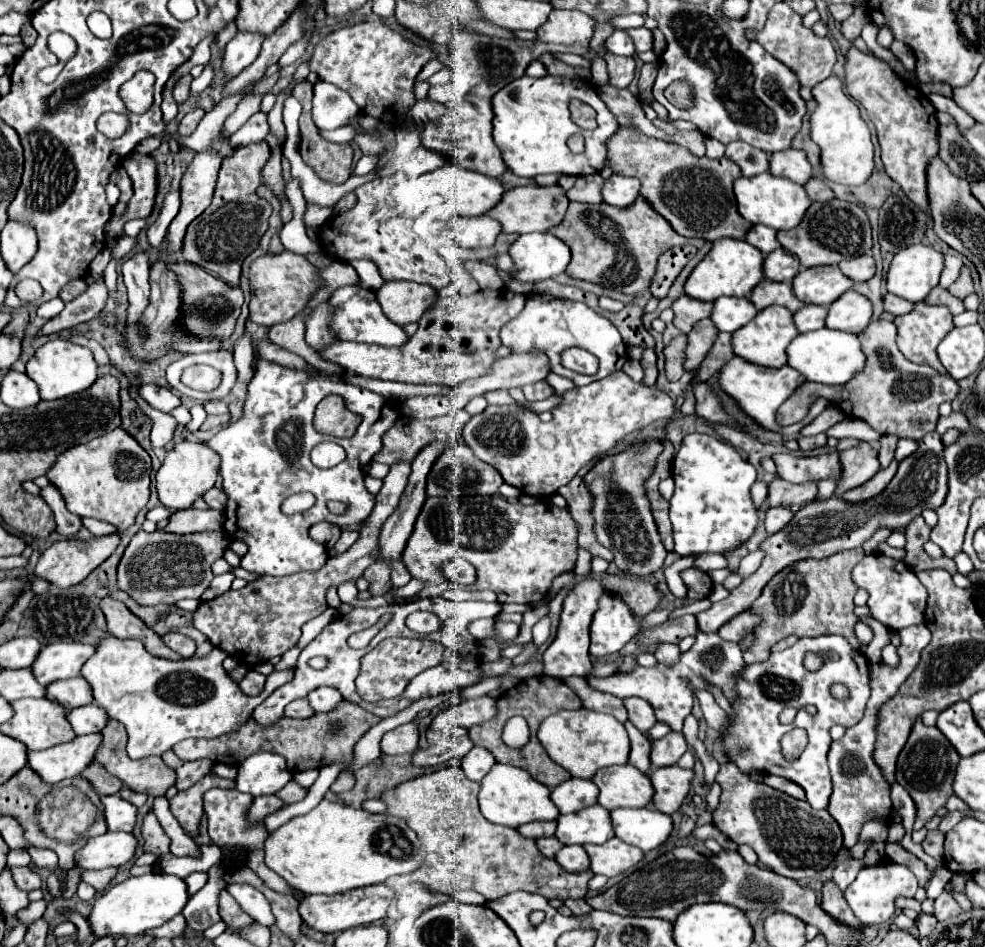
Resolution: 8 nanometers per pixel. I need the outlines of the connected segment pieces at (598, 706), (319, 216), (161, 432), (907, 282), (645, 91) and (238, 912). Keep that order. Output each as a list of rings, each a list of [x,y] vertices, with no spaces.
[[[568,677],[566,683],[576,691],[576,695],[582,699],[582,707],[586,709],[594,709],[600,713],[610,713],[614,715],[620,723],[626,723],[626,709],[622,705],[622,701],[610,693],[600,693],[588,687],[584,677]]]
[[[306,203],[306,211],[304,211],[304,223],[308,227],[320,227],[326,223],[326,219],[330,219],[332,209],[328,207],[320,207],[314,203]]]
[[[136,387],[130,389],[130,395],[140,403],[142,411],[152,419],[152,433],[150,433],[150,441],[152,441],[152,447],[164,447],[172,435],[174,435],[174,429],[176,429],[176,421],[168,415],[168,413],[162,413],[162,411],[156,411],[152,409],[148,403],[144,403],[140,397],[138,397],[138,391]]]
[[[914,245],[898,251],[890,263],[886,289],[892,295],[912,303],[926,299],[938,283],[942,271],[942,253],[926,245]]]
[[[644,63],[640,69],[640,77],[638,77],[638,97],[644,105],[652,105],[654,97],[652,97],[652,85],[658,73],[658,63]]]
[[[222,889],[220,891],[220,917],[230,925],[230,927],[244,927],[250,925],[250,915],[246,915],[242,911],[242,907],[238,907],[238,903],[234,903],[234,897]]]

